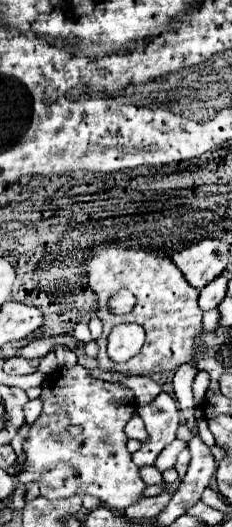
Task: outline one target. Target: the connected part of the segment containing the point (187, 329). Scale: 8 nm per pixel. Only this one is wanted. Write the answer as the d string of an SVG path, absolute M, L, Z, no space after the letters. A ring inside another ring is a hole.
M103 249L89 261L87 277L89 287L99 295L97 315L103 321L103 335L97 341L99 369L117 371L121 375L153 375L161 371L175 371L181 363L191 361L191 343L201 329L203 318L203 311L197 305L199 291L183 279L183 273L175 267L175 263L171 263L169 257L135 249ZM121 289L131 291L137 299L135 307L127 315L115 315L109 311L109 299ZM131 321L145 329L145 345L133 359L115 363L107 355L107 335L115 325Z

